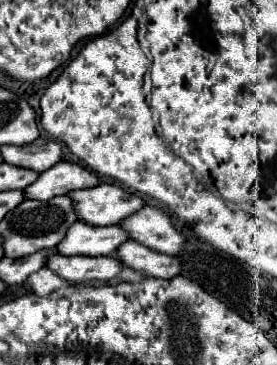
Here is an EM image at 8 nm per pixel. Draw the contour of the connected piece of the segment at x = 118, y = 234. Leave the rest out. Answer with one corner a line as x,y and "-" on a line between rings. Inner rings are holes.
77,222
67,230
63,242
59,242
57,250
63,256
111,256
119,244
127,242
127,230
119,224
115,226
93,226
87,222

